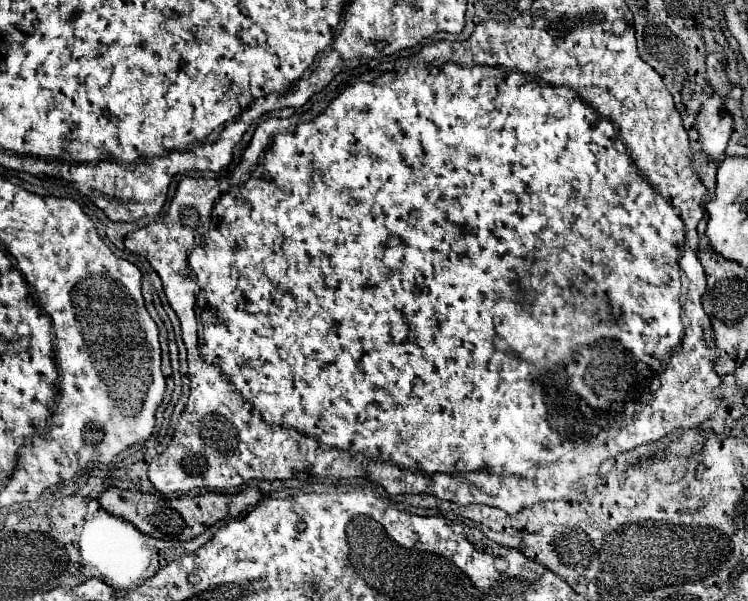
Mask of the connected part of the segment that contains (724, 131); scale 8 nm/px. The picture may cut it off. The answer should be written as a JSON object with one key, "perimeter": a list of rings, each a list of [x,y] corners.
{"perimeter":[[[718,93],[706,99],[696,119],[696,129],[708,159],[722,157],[732,133],[732,117],[726,109],[722,109],[722,97]]]}

